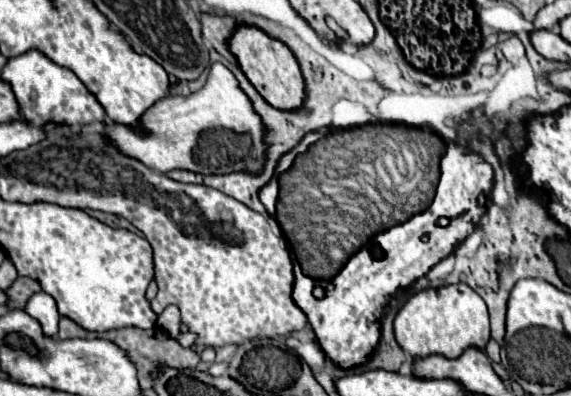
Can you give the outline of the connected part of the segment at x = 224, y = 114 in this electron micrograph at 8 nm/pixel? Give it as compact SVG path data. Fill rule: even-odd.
M222 63L212 65L208 81L200 91L190 93L188 97L166 97L158 101L154 107L150 107L150 111L146 111L146 115L142 117L142 127L146 129L146 133L140 135L140 133L134 133L130 127L108 123L106 133L110 141L124 155L134 157L142 161L146 167L160 173L168 173L172 169L188 169L204 175L230 173L230 171L242 171L242 169L250 173L258 173L264 163L266 145L262 143L262 121L258 119L258 115L254 115L254 109L250 107L250 99L246 99L244 91L238 87L238 81L232 75L232 71Z

